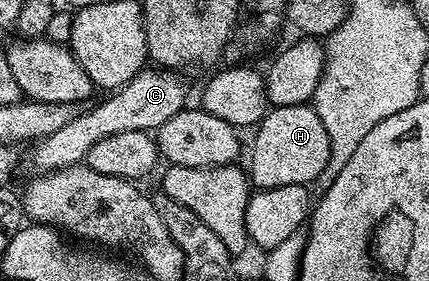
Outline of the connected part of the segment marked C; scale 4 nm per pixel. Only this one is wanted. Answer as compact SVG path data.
M146 68L140 70L127 84L112 91L98 106L86 109L83 116L71 120L71 124L51 132L32 147L33 166L37 172L54 172L84 163L87 152L103 140L103 136L115 136L115 132L156 132L171 116L186 109L185 82L180 73L172 69Z

